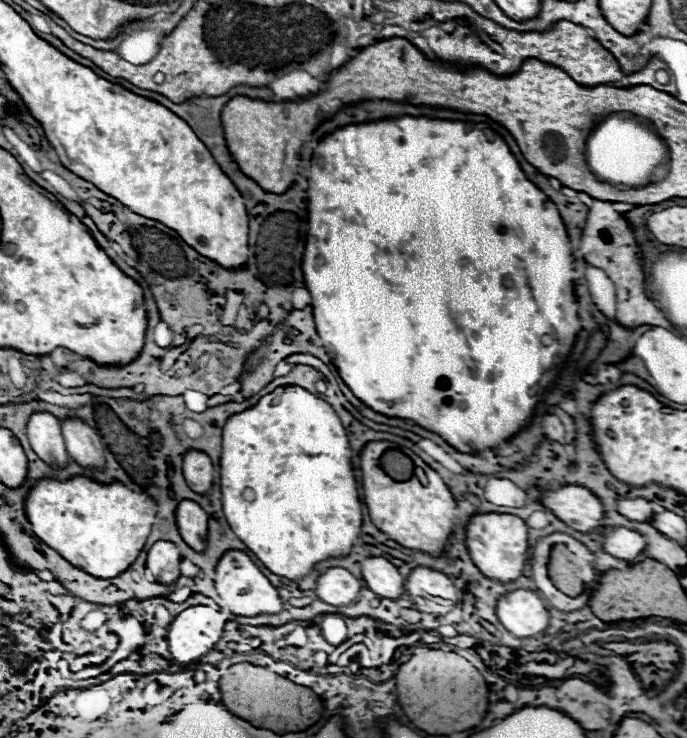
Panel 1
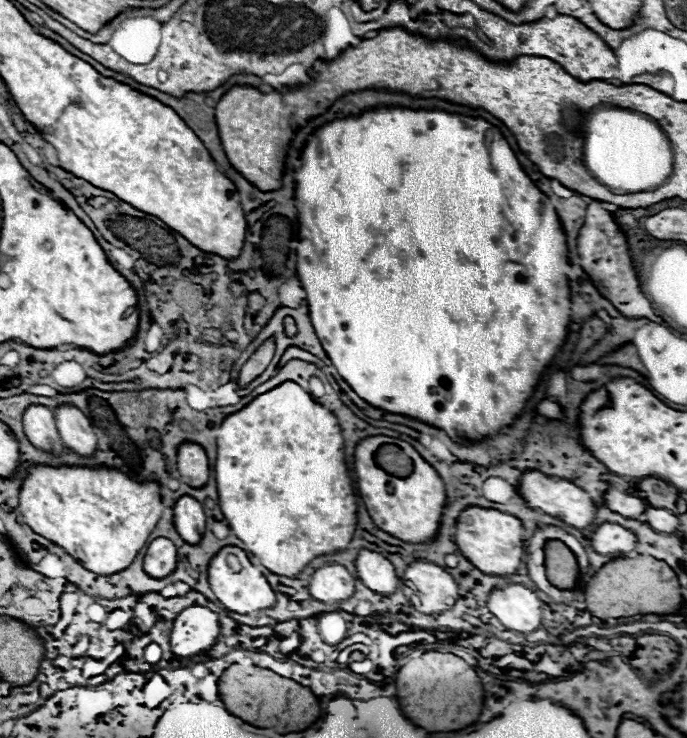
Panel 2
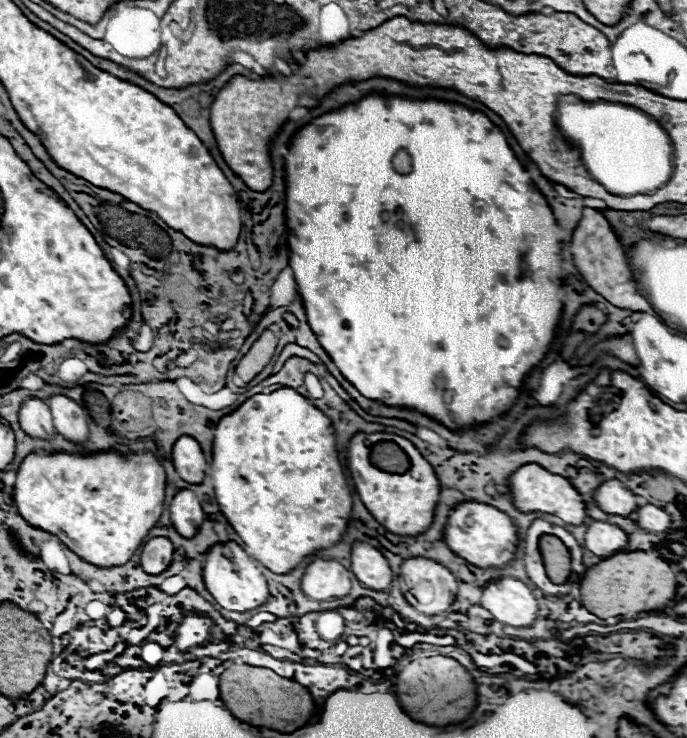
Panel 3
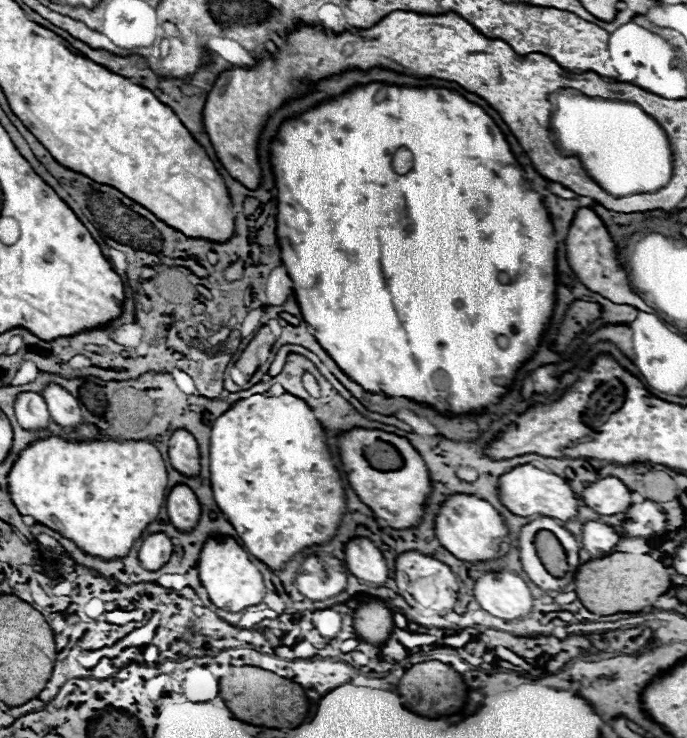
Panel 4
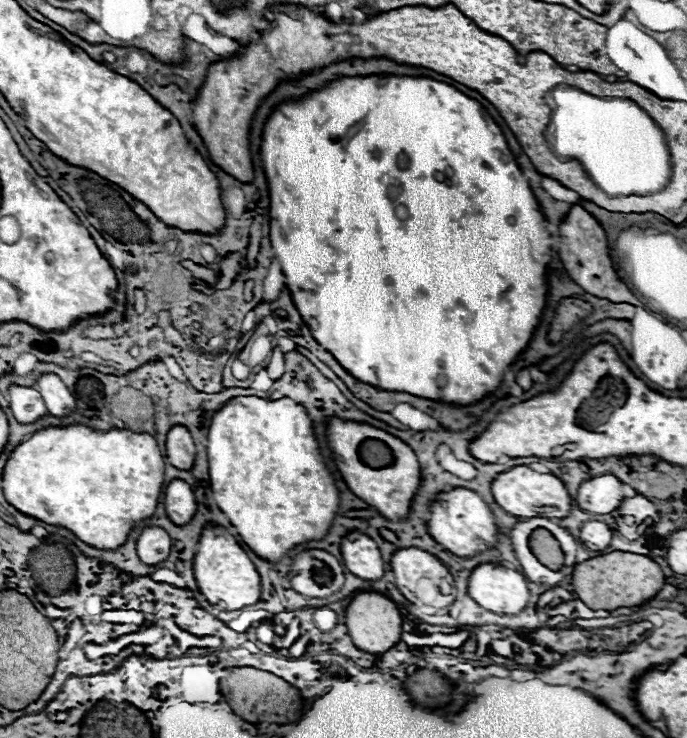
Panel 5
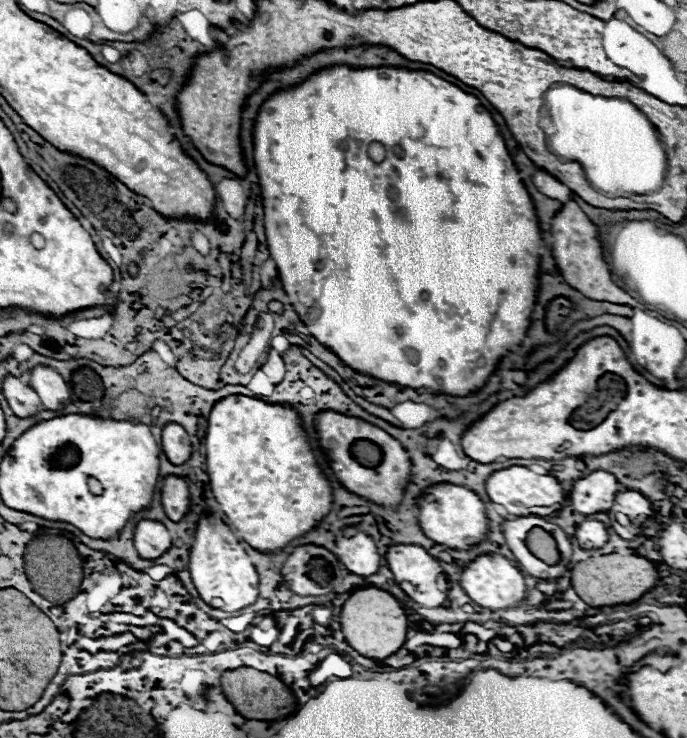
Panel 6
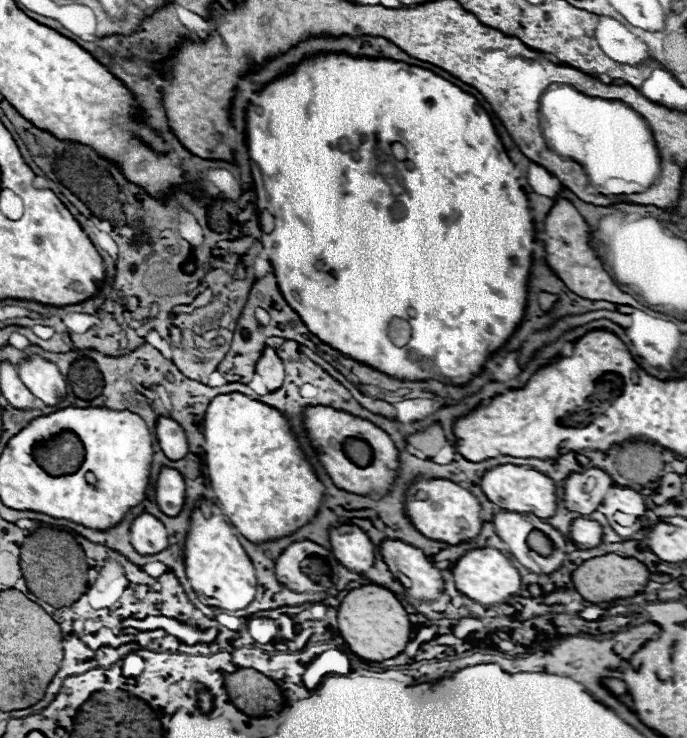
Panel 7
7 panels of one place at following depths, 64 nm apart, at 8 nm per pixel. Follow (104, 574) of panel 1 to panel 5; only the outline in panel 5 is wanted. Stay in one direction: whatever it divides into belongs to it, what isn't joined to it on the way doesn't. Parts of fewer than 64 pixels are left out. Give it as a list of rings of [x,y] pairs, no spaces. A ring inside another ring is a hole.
[[[68,424],[32,434],[4,466],[4,496],[16,510],[70,530],[98,550],[118,550],[132,528],[156,512],[164,486],[164,456],[150,434],[90,430]]]

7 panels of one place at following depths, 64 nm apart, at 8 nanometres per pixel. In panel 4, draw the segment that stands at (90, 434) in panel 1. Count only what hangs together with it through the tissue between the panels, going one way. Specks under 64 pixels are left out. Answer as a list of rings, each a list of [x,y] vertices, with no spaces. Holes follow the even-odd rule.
[[[50,384],[42,392],[42,396],[50,410],[50,418],[58,426],[62,426],[64,430],[78,430],[82,426],[82,408],[72,394],[68,394],[58,384]]]

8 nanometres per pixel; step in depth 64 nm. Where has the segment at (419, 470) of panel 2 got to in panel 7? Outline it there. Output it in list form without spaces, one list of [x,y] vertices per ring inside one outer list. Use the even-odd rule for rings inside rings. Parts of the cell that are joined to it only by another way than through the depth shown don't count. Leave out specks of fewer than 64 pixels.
[[[312,406],[312,408],[308,408],[304,426],[308,430],[312,446],[318,452],[320,462],[324,464],[326,472],[330,474],[332,482],[338,488],[360,494],[360,496],[368,496],[370,492],[374,492],[378,496],[386,496],[390,492],[390,488],[392,488],[392,484],[394,484],[394,480],[398,476],[400,452],[398,452],[394,440],[384,430],[380,430],[376,424],[372,424],[372,422],[368,422],[364,418],[344,414],[342,410],[332,410],[330,406]],[[348,438],[360,438],[360,440],[366,440],[372,446],[374,460],[372,460],[370,466],[358,468],[354,462],[350,462],[350,458],[342,450],[342,444]]]

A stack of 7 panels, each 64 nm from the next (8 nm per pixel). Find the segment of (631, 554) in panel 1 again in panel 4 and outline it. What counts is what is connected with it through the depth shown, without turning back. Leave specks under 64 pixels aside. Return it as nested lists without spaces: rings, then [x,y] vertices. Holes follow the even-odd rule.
[[[586,522],[582,530],[582,544],[592,554],[608,554],[618,542],[622,534],[618,534],[612,526],[604,522]]]

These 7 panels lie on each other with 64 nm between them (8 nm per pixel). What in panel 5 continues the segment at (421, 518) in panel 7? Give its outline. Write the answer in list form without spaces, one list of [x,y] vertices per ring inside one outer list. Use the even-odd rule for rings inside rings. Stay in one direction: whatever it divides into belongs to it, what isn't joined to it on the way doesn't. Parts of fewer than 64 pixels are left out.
[[[454,488],[450,492],[438,494],[438,500],[436,500],[436,504],[432,504],[432,510],[430,510],[428,532],[448,552],[452,552],[460,558],[472,558],[480,552],[492,550],[500,536],[496,518],[492,514],[490,506],[476,492],[466,490],[466,488]]]

